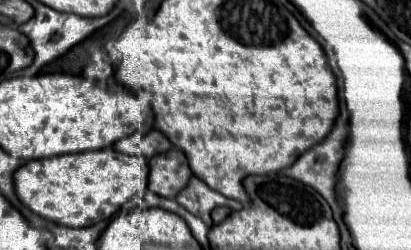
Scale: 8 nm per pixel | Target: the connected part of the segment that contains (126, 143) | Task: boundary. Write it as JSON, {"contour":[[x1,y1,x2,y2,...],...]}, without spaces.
{"contour":[[136,132,136,134,128,136,128,138,118,140,118,142,114,144,114,148,116,148,118,152,124,152,124,154,134,154,134,150,136,150,136,138,140,138,140,132]]}

